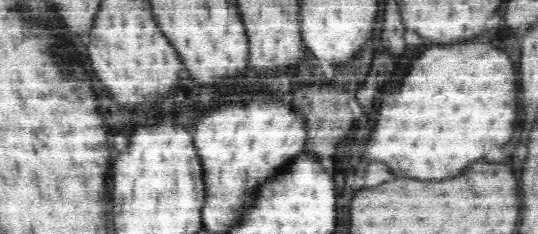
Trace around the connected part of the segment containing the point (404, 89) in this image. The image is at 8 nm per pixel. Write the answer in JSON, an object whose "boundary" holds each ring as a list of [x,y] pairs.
{"boundary":[[[451,44],[425,50],[409,68],[395,94],[383,96],[371,138],[363,146],[367,162],[383,162],[399,178],[453,178],[491,148],[503,146],[519,120],[517,70],[509,56],[491,44]]]}

